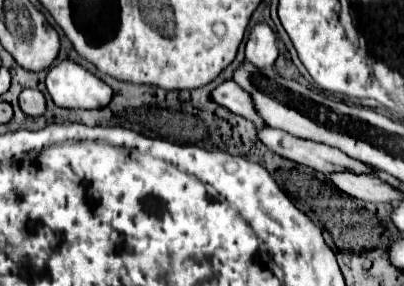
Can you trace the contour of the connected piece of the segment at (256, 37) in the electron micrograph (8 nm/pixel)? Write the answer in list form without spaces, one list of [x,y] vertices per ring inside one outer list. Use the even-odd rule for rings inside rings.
[[[257,24],[247,40],[247,48],[245,48],[245,56],[253,66],[259,68],[273,68],[277,56],[279,56],[279,48],[277,48],[277,40],[273,30],[267,24]]]

